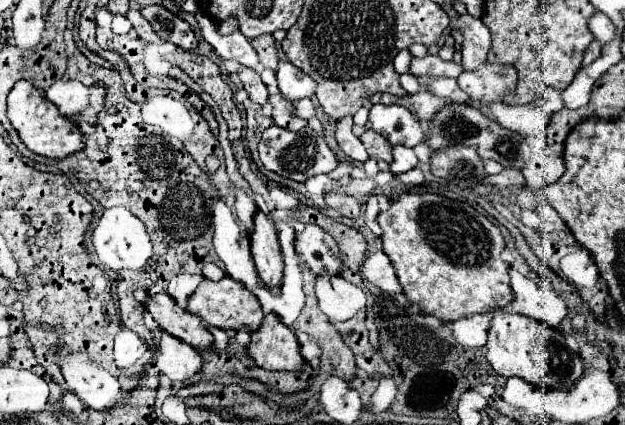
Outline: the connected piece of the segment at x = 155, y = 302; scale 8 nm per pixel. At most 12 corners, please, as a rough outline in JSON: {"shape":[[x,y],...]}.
{"shape":[[167,293],[147,295],[145,307],[163,331],[195,349],[213,337],[201,317]]}

